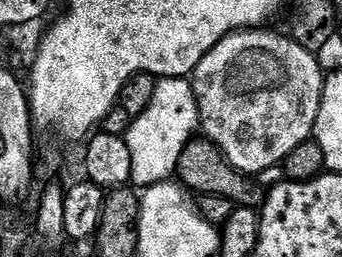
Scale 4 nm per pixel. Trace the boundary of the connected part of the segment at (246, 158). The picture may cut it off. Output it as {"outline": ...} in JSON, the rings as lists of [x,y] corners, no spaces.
{"outline":[[[239,32],[230,34],[224,40],[217,42],[210,51],[204,56],[204,60],[200,60],[200,64],[195,68],[192,75],[192,85],[194,87],[194,95],[198,101],[198,120],[200,130],[205,137],[209,138],[223,156],[226,157],[231,164],[241,170],[247,176],[255,176],[254,174],[262,174],[265,170],[270,170],[273,166],[281,167],[285,163],[286,158],[297,146],[311,141],[314,133],[314,125],[316,124],[316,116],[320,112],[320,100],[322,99],[322,84],[324,81],[324,69],[318,63],[319,59],[315,55],[310,54],[299,43],[295,42],[293,37],[286,36],[284,38],[280,34],[262,34],[266,32]]]}

